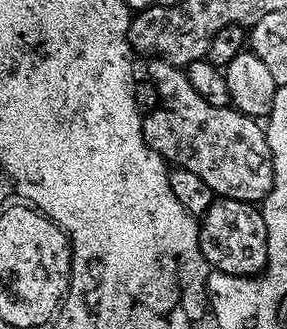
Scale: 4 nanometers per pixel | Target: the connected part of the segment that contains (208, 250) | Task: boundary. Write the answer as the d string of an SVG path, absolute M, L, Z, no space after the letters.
M216 197L198 224L200 249L211 268L229 275L260 274L268 261L266 221L267 216L255 204Z

